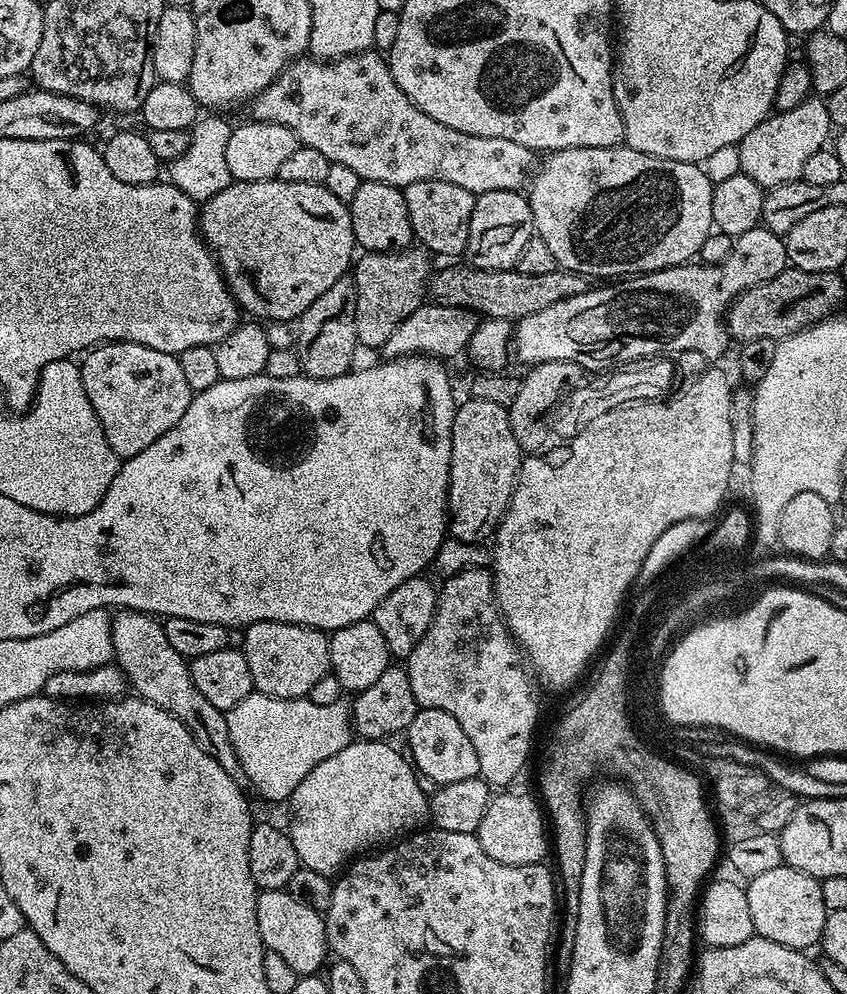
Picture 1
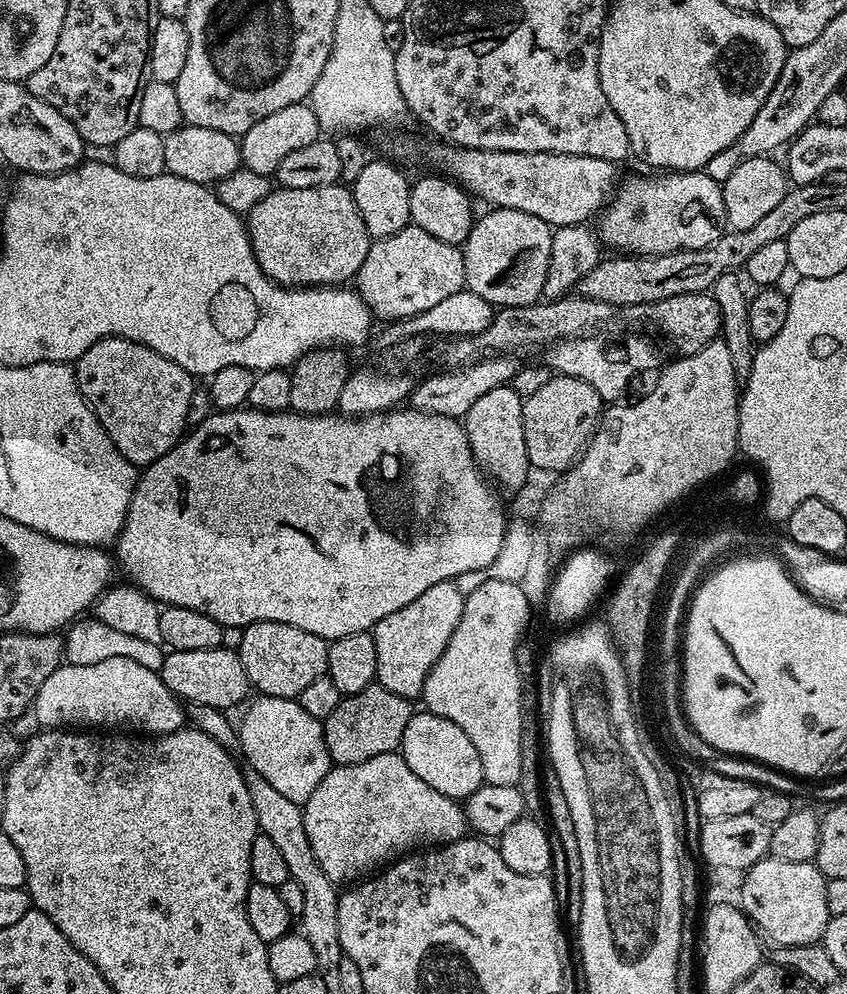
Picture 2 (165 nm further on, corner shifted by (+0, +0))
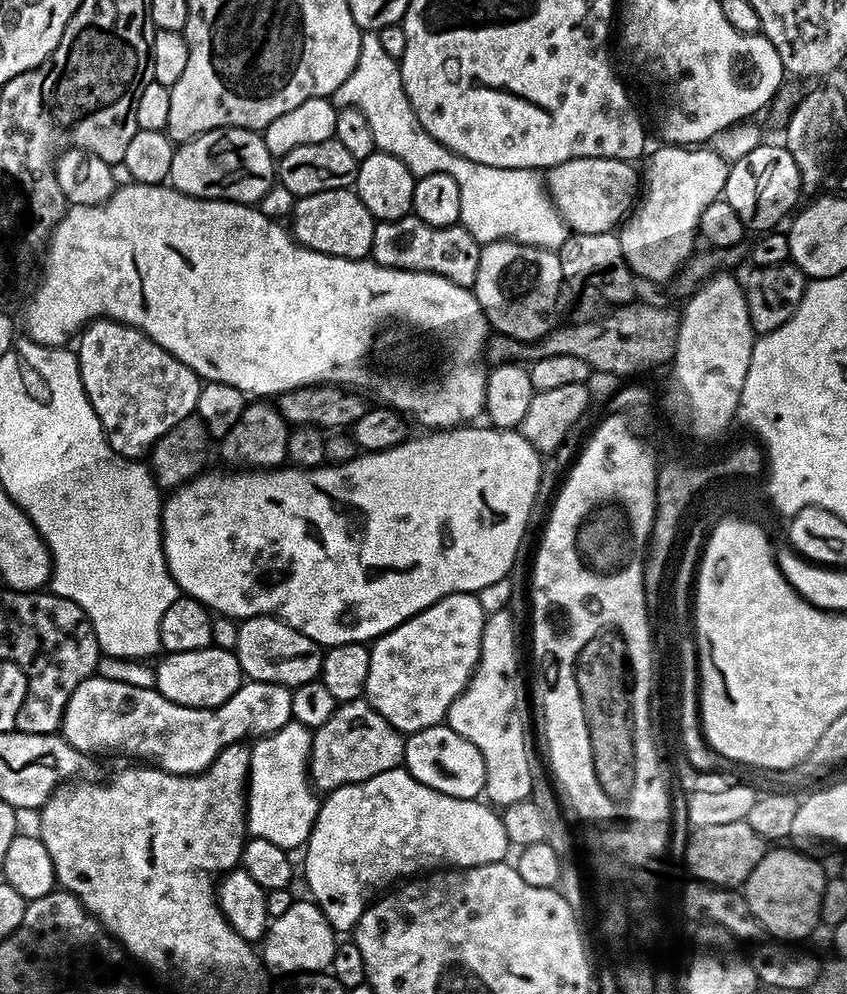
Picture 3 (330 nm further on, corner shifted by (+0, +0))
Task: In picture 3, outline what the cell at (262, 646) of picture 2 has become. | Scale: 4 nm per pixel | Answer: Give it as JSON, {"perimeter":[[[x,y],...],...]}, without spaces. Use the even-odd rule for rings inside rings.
{"perimeter":[[[255,616],[239,621],[238,642],[234,651],[248,680],[281,684],[291,689],[317,679],[324,661],[321,645],[276,616]]]}

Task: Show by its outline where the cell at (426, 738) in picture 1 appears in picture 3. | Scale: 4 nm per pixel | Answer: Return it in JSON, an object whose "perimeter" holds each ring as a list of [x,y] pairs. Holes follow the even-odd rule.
{"perimeter":[[[447,723],[411,733],[404,742],[403,767],[411,776],[418,778],[422,786],[430,786],[430,790],[438,790],[454,798],[474,800],[484,791],[486,762],[482,762],[478,746],[474,746],[474,742],[466,742],[462,734],[454,734]]]}

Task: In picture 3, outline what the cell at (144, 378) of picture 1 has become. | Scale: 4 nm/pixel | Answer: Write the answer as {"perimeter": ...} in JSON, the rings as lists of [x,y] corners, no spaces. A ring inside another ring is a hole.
{"perimeter":[[[93,320],[78,337],[78,355],[82,386],[86,390],[86,398],[90,398],[90,406],[94,406],[94,414],[98,414],[98,422],[102,422],[106,438],[110,446],[118,454],[129,456],[131,460],[140,460],[151,453],[152,448],[182,418],[193,415],[198,402],[198,394],[202,381],[190,366],[178,362],[174,354],[162,350],[158,342],[151,340],[145,332],[139,332],[129,324],[120,324],[117,320]]]}

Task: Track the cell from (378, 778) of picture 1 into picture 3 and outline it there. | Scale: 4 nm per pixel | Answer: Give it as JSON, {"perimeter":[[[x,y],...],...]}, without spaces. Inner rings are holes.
{"perimeter":[[[401,766],[394,770],[382,770],[382,774],[374,774],[374,778],[366,778],[362,782],[338,786],[320,800],[316,821],[310,830],[307,845],[302,852],[304,855],[304,880],[308,883],[309,890],[312,891],[310,893],[311,899],[322,910],[322,914],[326,914],[333,930],[338,934],[348,934],[355,928],[358,918],[362,918],[368,905],[385,890],[391,889],[397,882],[403,881],[405,878],[415,877],[417,874],[427,873],[429,870],[486,866],[504,860],[508,851],[510,851],[510,845],[506,838],[504,821],[501,813],[495,807],[489,806],[480,798],[463,800],[462,798],[454,798],[450,794],[442,794],[438,790],[430,790],[430,786],[422,786],[422,782],[418,782],[418,778],[411,776],[407,768]]]}

